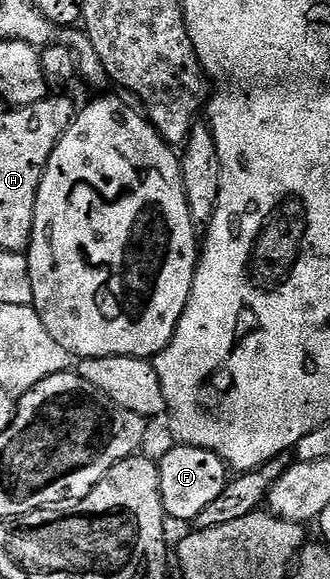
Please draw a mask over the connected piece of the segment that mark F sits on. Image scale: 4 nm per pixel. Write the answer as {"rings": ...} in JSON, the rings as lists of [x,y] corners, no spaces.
{"rings":[[[182,443],[174,446],[163,458],[158,458],[159,478],[161,479],[161,497],[163,512],[175,521],[194,523],[197,515],[225,491],[229,480],[229,466],[213,451],[193,447]]]}

